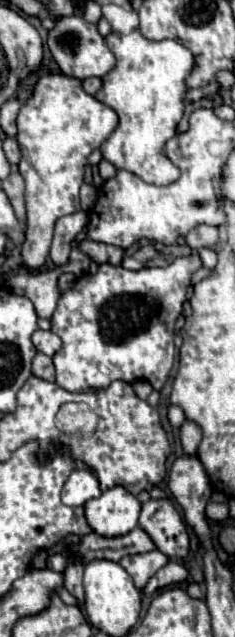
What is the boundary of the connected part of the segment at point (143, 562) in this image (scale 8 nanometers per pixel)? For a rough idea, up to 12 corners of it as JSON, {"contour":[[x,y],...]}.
{"contour":[[151,550],[125,556],[119,564],[133,576],[143,590],[149,578],[169,562]]}

